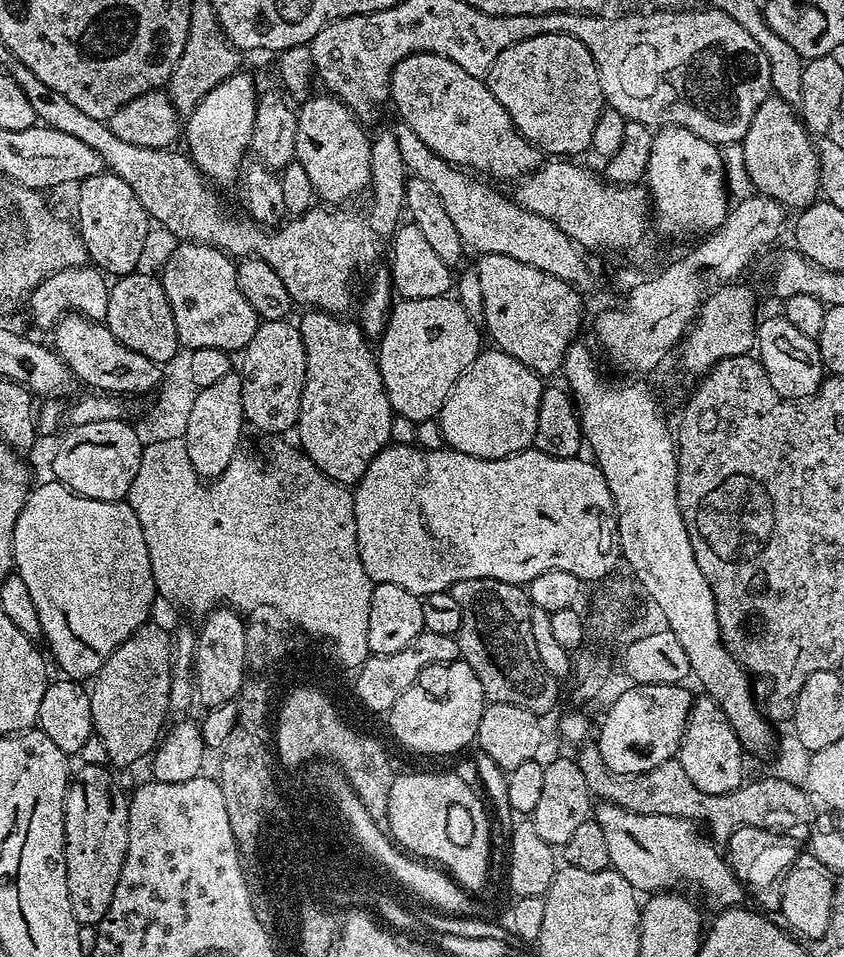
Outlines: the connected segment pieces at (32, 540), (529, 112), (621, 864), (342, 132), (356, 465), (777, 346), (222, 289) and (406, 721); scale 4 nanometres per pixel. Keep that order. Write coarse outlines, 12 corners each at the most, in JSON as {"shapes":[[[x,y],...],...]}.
{"shapes":[[[28,493],[12,562],[87,681],[158,600],[138,514]],[[565,32],[498,54],[486,77],[541,153],[576,158],[606,107]],[[600,802],[610,867],[640,894],[681,880],[703,907],[745,885],[697,821]],[[337,96],[296,113],[295,163],[340,206],[370,184],[373,141]],[[308,310],[303,455],[352,486],[392,439],[359,323]],[[783,314],[759,321],[770,386],[807,400],[826,379],[819,343]],[[180,242],[158,279],[188,350],[239,353],[258,317],[233,257]],[[465,660],[410,685],[386,714],[424,756],[471,745],[486,707]]]}

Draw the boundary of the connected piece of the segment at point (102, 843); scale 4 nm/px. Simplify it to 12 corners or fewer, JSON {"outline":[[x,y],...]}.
{"outline":[[80,764],[64,803],[70,910],[106,918],[128,845],[129,797]]}

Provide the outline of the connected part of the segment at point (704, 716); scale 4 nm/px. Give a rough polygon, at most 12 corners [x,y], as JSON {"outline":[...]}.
{"outline":[[707,694],[692,701],[678,763],[705,794],[746,780],[730,718]]}

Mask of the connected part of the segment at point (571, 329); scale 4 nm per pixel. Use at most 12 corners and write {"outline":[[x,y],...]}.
{"outline":[[506,254],[475,265],[486,336],[542,378],[564,367],[581,293]]}

